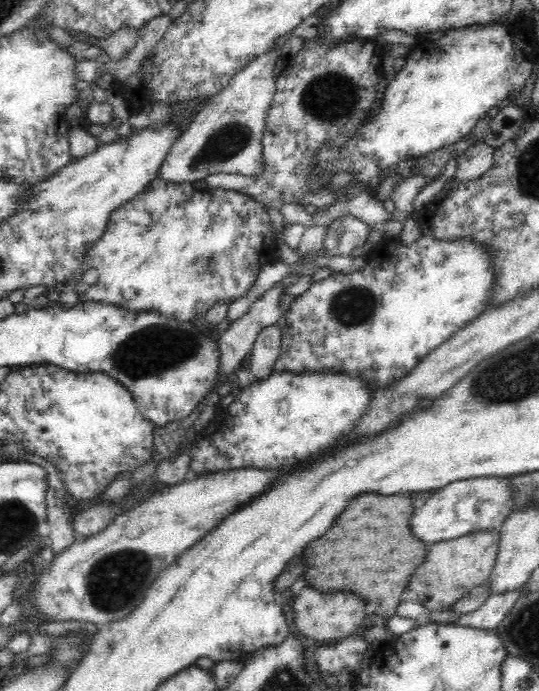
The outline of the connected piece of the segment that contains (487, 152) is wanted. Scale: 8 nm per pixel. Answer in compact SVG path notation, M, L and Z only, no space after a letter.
M484 143L468 147L456 158L456 174L452 180L463 183L481 178L494 166L494 149Z

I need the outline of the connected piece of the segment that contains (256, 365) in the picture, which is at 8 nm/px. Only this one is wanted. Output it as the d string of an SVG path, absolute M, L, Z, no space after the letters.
M277 324L270 325L257 334L250 352L249 372L254 376L254 382L268 378L272 373L281 351L281 336L281 328Z

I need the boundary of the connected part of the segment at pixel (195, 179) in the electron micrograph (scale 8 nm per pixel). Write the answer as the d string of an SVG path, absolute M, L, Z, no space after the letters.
M272 50L250 62L200 110L167 152L160 168L161 180L197 184L206 176L217 173L256 177L264 171L260 144L266 114L270 111L275 94L274 69L280 56L283 56L280 51Z

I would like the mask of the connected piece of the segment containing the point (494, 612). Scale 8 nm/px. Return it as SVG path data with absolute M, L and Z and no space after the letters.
M520 588L516 591L492 593L480 608L468 614L460 615L455 622L462 626L470 626L470 628L496 628L512 610L518 597L521 597L521 590Z

